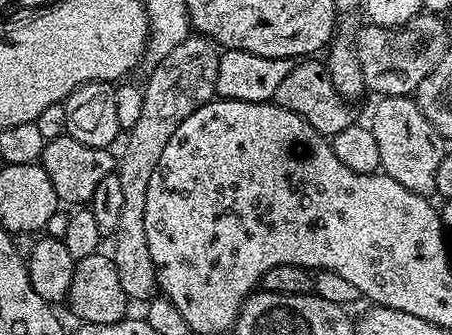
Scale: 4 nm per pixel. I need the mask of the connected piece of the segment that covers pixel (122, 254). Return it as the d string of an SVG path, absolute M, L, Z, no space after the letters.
M190 35L163 59L148 74L149 82L143 85L143 111L135 127L127 130L124 138L125 150L119 153L119 164L115 174L123 187L123 209L120 212L118 227L111 234L113 249L111 256L115 271L119 271L119 284L128 295L130 302L148 303L158 296L157 268L151 263L151 251L147 251L147 231L143 231L143 203L147 203L147 183L151 183L151 171L163 155L175 127L199 107L214 100L219 79L219 47L209 37Z

